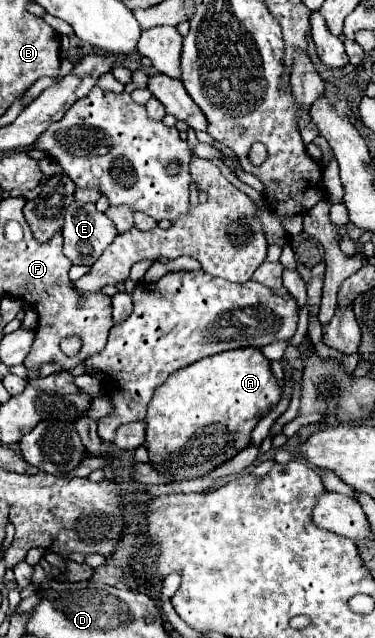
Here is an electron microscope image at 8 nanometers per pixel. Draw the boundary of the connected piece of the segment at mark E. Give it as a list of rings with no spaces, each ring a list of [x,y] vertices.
[[[74,201],[64,215],[64,255],[74,265],[94,265],[104,249],[114,241],[116,227],[98,213],[94,203]]]

